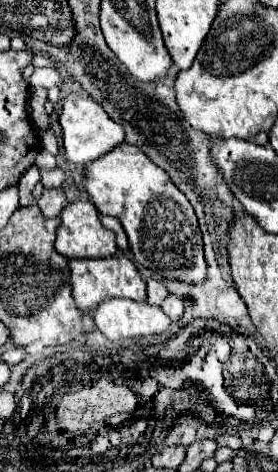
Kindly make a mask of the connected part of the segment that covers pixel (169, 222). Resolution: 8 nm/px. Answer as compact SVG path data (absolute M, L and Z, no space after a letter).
M123 142L93 160L85 168L83 188L103 216L115 216L123 224L133 256L141 266L187 284L205 280L207 264L193 206L175 188L169 174L157 168L137 146Z

